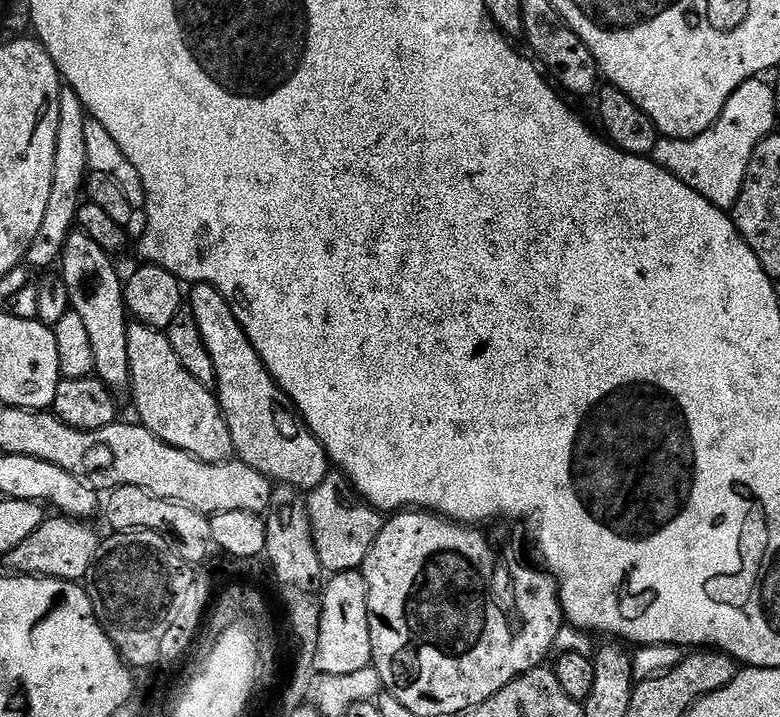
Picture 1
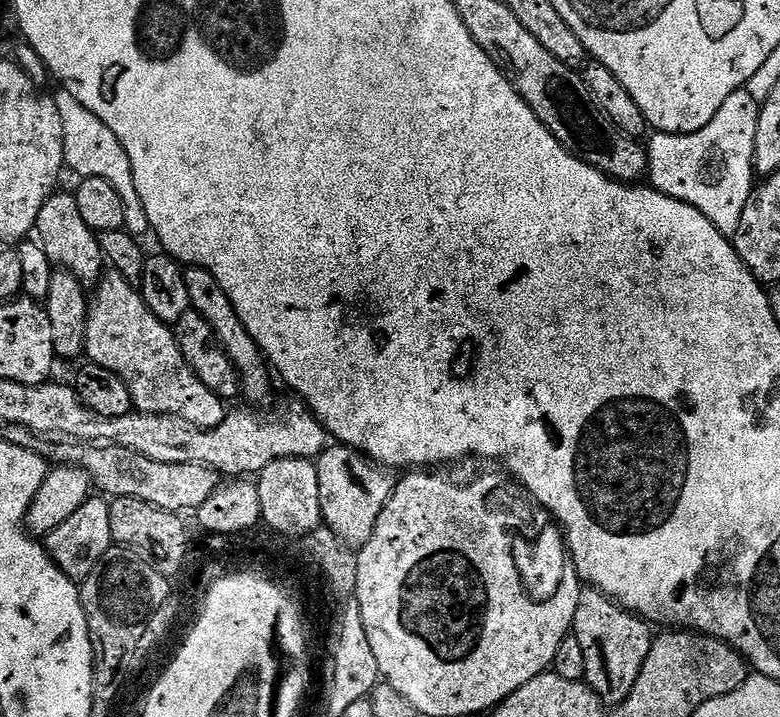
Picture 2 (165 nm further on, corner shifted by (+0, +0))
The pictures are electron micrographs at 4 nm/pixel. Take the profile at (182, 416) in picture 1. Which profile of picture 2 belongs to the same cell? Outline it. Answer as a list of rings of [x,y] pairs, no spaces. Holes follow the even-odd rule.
[[[109,271],[100,283],[95,285],[94,295],[88,306],[84,351],[91,363],[118,374],[118,378],[126,382],[126,390],[130,390],[132,407],[135,411],[146,414],[170,414],[184,418],[186,422],[192,422],[199,428],[214,428],[224,421],[225,401],[220,400],[210,390],[206,390],[206,386],[202,386],[202,378],[198,378],[198,374],[190,370],[186,358],[182,358],[182,350],[178,350],[175,331],[169,325],[162,323],[152,313],[150,306],[146,306],[137,285],[124,280],[116,271]]]

